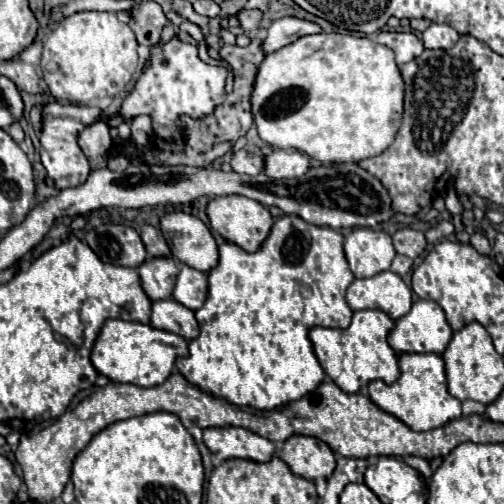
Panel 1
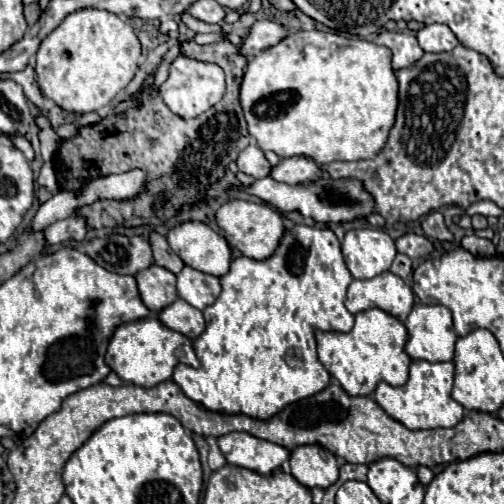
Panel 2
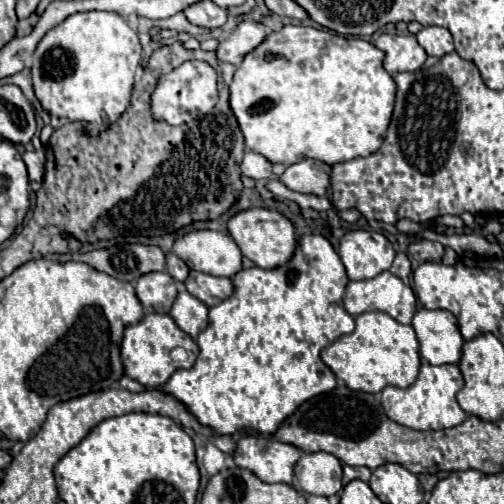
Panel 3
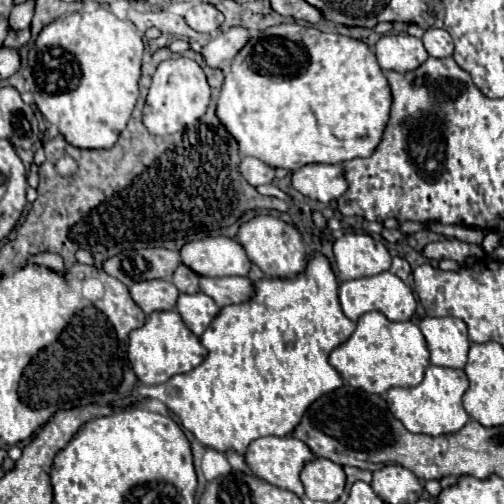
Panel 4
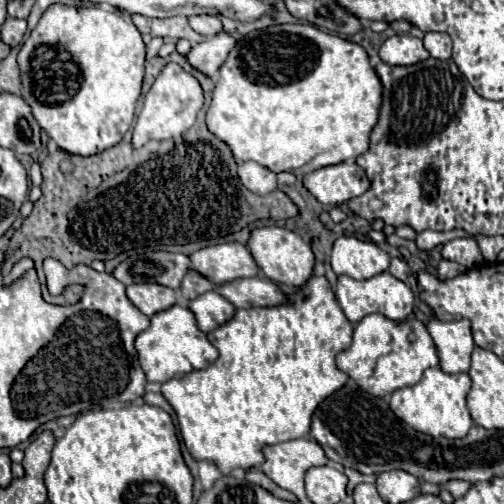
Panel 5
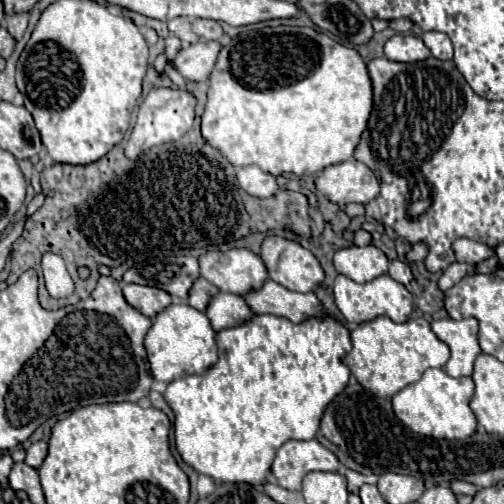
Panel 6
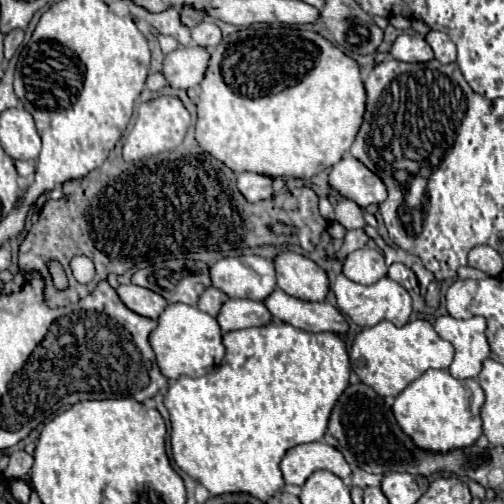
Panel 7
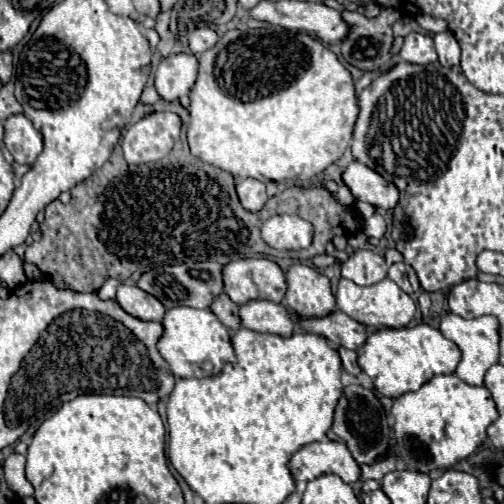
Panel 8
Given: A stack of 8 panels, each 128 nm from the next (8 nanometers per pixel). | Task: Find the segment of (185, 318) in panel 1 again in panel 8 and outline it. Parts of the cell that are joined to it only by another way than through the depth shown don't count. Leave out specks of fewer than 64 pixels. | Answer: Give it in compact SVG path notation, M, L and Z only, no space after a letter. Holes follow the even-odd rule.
M252 300L240 306L242 326L254 332L270 332L278 336L292 336L294 332L294 318L286 304L276 304L268 300Z

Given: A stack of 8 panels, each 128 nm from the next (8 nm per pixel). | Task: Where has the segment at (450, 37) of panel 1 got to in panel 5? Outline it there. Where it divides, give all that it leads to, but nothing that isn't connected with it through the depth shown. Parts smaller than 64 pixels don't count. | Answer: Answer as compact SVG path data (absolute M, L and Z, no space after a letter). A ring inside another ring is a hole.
M426 32L424 48L430 52L432 58L448 60L452 54L452 40L448 34L442 34L442 32Z

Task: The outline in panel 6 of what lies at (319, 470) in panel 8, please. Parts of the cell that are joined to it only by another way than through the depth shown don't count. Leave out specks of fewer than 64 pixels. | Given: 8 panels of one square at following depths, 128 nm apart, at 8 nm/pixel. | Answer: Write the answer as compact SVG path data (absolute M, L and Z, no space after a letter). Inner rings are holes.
M288 440L274 458L272 474L286 490L300 490L302 478L312 470L338 472L338 458L318 440Z

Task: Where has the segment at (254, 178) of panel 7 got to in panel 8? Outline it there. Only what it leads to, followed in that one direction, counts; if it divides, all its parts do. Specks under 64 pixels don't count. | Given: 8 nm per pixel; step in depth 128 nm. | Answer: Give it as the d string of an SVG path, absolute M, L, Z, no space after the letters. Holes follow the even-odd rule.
M244 178L236 184L236 192L244 210L258 212L266 204L266 186L260 180Z

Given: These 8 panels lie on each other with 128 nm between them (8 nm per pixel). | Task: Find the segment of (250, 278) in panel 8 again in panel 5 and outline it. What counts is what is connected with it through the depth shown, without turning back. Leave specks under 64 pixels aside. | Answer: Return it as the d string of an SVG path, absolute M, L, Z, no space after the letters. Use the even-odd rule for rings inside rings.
M238 242L202 248L200 252L194 252L190 260L192 268L216 286L260 274L260 268L252 258L250 250Z

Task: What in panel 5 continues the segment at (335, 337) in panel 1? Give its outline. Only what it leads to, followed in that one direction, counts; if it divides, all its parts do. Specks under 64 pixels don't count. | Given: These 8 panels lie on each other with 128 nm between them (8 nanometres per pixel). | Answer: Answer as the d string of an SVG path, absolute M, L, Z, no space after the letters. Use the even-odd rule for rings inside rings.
M382 314L362 318L354 328L352 346L336 356L336 366L372 396L388 396L398 388L414 386L426 368L438 364L440 358L434 340L420 320L408 318L394 322Z

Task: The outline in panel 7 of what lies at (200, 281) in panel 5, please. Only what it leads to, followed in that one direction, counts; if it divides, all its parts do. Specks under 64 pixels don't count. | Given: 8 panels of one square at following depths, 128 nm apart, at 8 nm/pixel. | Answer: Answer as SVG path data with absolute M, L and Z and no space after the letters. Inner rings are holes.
M206 288L204 290L204 296L200 296L200 302L198 302L198 308L208 312L210 316L218 316L220 314L220 308L222 304L228 300L228 296L224 292L220 292L218 288Z

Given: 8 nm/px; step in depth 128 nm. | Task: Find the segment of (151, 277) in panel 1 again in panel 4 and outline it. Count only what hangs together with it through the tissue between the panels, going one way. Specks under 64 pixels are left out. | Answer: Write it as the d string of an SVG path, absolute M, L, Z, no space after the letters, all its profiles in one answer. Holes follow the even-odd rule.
M144 280L130 286L130 296L148 316L156 310L174 310L180 292L168 280Z

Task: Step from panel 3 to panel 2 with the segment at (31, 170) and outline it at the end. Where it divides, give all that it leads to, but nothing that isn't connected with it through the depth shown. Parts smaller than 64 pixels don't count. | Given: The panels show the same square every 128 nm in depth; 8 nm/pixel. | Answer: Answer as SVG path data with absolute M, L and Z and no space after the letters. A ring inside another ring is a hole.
M12 136L12 142L14 142L14 146L26 156L28 162L34 162L34 150L32 150L30 142L28 142L24 136Z

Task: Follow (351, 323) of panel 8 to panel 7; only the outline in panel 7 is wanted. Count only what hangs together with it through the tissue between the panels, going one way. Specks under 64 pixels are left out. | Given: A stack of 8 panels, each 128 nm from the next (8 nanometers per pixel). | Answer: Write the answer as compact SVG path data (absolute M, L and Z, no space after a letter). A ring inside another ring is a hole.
M274 290L264 304L276 320L306 332L334 332L346 336L350 330L344 314L328 302L304 302L282 290Z

